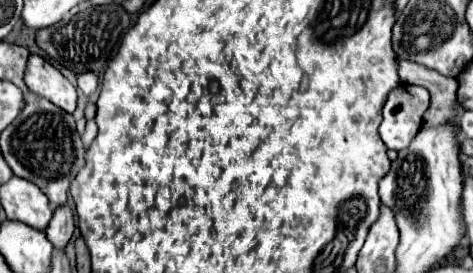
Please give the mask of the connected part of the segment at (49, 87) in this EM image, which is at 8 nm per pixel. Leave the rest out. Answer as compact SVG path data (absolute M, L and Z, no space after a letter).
M30 55L24 81L28 89L50 103L58 105L66 113L74 113L76 109L76 87L44 57Z

